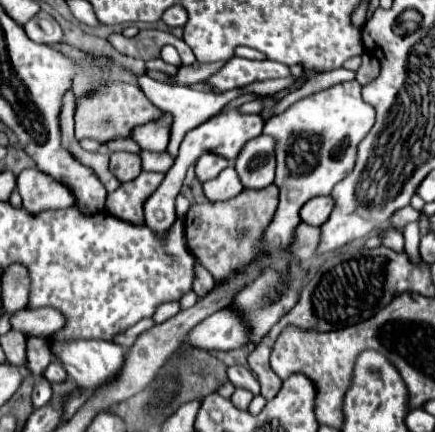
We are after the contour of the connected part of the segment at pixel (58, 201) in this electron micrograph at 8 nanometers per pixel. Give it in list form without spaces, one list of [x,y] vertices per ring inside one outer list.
[[[39,169],[21,171],[17,177],[17,189],[21,193],[23,205],[31,213],[39,213],[45,209],[63,209],[75,203],[75,195],[71,189]]]

